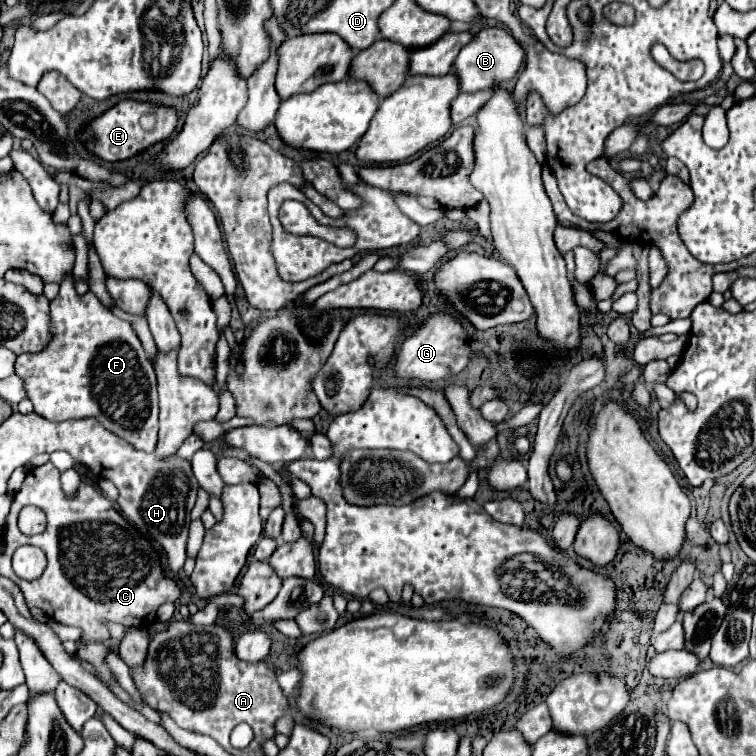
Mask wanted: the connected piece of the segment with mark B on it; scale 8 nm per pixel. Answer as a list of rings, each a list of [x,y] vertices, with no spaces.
[[[482,28],[474,40],[470,44],[466,44],[460,54],[456,56],[454,64],[452,64],[452,72],[456,74],[458,78],[458,84],[460,84],[460,90],[462,92],[476,92],[476,90],[484,90],[484,88],[490,88],[492,82],[508,82],[512,80],[522,62],[524,62],[524,50],[522,46],[502,28]]]

